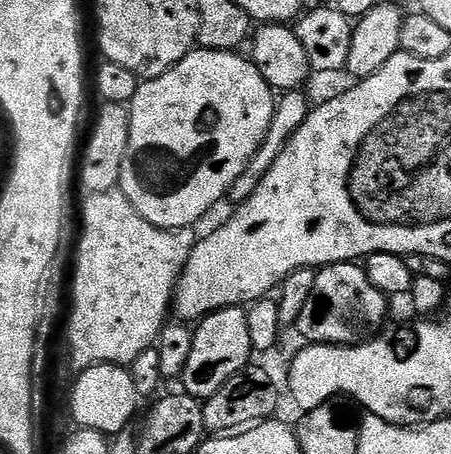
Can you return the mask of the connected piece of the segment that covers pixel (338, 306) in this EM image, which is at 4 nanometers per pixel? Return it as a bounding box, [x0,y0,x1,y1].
[296,263,388,344]

